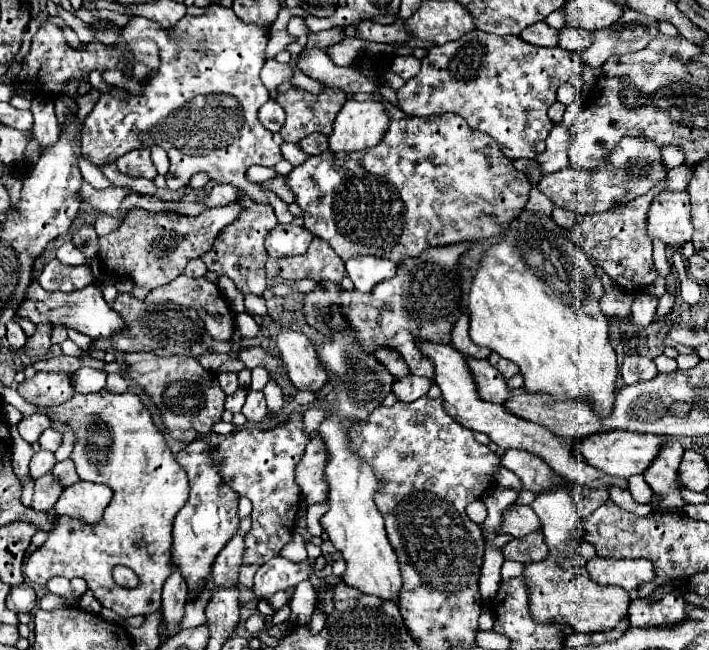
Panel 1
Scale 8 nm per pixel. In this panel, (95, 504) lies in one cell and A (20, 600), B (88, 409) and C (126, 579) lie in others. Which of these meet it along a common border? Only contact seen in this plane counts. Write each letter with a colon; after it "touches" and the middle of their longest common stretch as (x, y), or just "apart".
A: apart
B: touches (102, 511)
C: apart

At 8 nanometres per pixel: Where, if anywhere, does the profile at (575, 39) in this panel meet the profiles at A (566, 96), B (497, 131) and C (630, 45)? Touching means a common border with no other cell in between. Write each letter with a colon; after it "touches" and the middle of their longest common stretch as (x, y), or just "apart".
A: apart
B: touches (569, 50)
C: touches (591, 44)

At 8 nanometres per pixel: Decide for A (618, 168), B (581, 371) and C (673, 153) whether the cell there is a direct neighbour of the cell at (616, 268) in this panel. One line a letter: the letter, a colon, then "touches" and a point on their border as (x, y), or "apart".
A: touches (650, 189)
B: touches (576, 244)
C: touches (675, 166)

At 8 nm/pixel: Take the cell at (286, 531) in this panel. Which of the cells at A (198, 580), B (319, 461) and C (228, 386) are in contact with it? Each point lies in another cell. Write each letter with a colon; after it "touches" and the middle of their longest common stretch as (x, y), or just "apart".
A: touches (222, 476)
B: touches (295, 471)
C: apart

